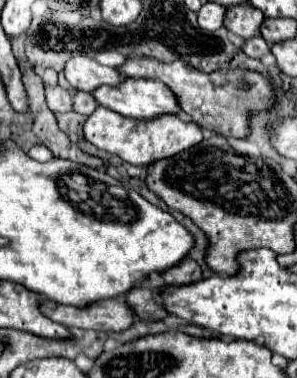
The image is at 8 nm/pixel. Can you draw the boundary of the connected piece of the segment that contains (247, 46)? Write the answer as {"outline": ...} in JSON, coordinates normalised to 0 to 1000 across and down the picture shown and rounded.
{"outline":[[[862,98],[862,103],[835,103],[815,124],[815,135],[835,146],[835,151],[855,151],[855,156],[875,156],[882,146],[909,140],[909,124],[902,114],[882,103],[882,98]]]}

